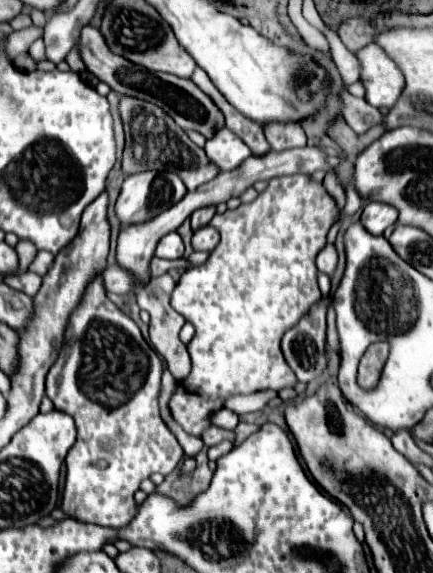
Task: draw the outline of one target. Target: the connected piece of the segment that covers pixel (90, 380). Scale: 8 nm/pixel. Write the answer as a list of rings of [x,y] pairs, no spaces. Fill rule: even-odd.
[[[98,276],[88,286],[78,310],[72,314],[66,328],[66,342],[56,364],[46,376],[46,396],[54,402],[56,410],[62,410],[74,418],[78,430],[78,440],[66,456],[68,476],[60,506],[72,518],[114,530],[126,528],[138,512],[134,492],[140,482],[150,478],[154,472],[172,472],[180,462],[184,452],[158,412],[160,376],[162,362],[158,354],[146,344],[134,320],[106,298],[102,278]]]

